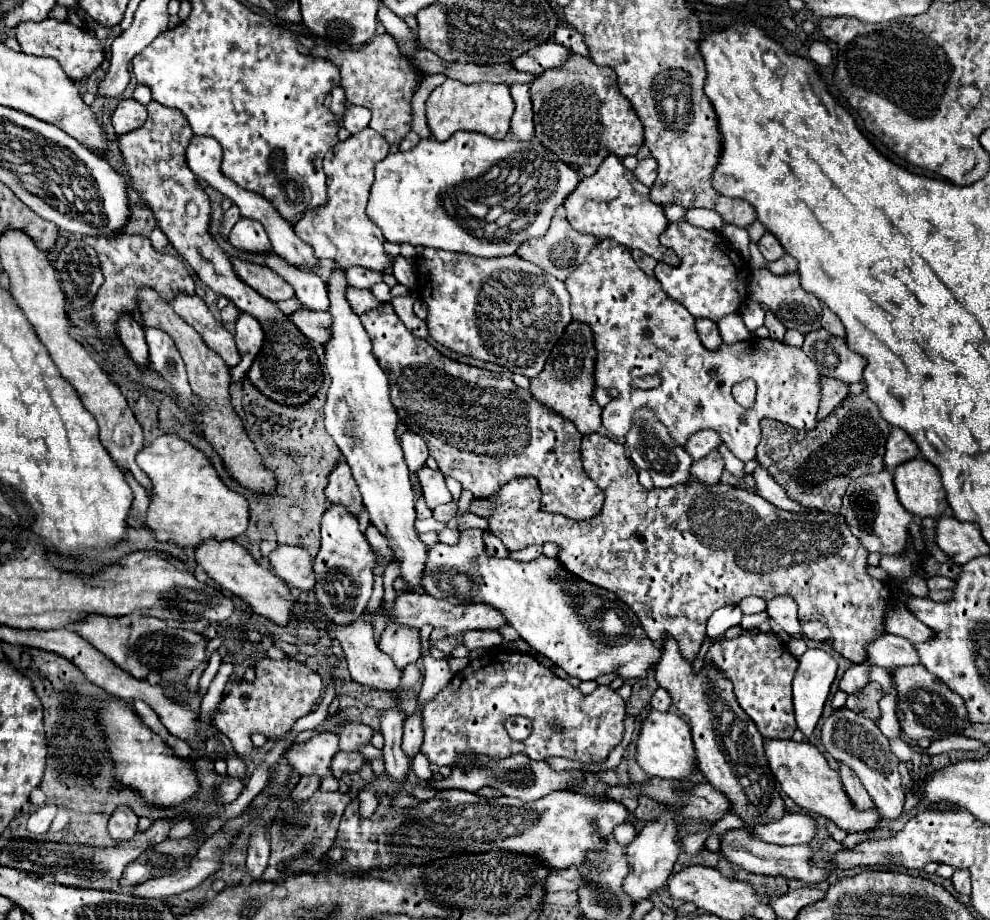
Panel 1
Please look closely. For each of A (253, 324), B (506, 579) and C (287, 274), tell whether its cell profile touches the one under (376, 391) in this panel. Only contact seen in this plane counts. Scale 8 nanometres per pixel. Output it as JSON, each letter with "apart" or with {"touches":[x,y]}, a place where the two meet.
{"A":"apart","B":{"touches":[423,569]},"C":{"touches":[328,297]}}

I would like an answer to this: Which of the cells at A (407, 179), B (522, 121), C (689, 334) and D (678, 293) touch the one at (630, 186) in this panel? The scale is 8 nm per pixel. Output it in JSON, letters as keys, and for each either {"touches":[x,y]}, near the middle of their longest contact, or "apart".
{"A":{"touches":[571,191]},"B":"apart","C":{"touches":[617,242]},"D":{"touches":[676,255]}}

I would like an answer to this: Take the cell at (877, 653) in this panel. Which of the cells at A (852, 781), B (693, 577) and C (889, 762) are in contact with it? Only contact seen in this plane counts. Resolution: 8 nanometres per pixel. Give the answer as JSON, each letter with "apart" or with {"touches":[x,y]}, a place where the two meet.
{"A":"apart","B":{"touches":[869,643]},"C":"apart"}

